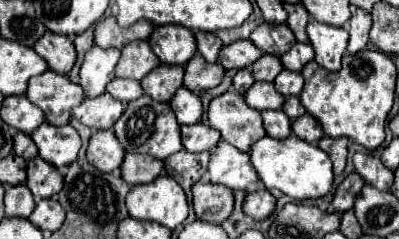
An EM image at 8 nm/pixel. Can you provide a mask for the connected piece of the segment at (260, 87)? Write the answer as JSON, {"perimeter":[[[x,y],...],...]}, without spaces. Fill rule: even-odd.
{"perimeter":[[[253,83],[251,89],[245,93],[245,101],[249,107],[257,111],[265,109],[281,109],[285,103],[285,97],[275,91],[273,83]]]}

